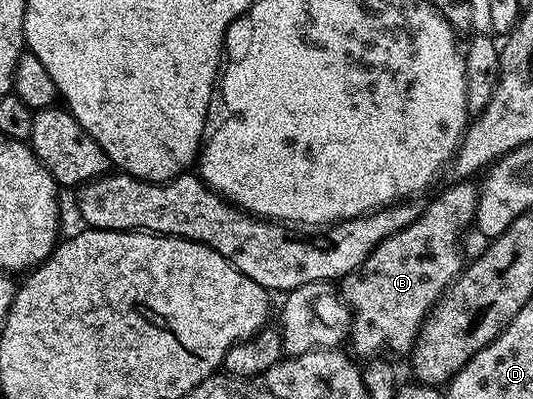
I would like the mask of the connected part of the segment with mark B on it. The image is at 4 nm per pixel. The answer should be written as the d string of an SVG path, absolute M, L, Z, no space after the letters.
M463 178L455 183L459 184L449 185L428 208L424 207L420 211L419 217L414 222L405 226L405 230L385 238L385 242L377 245L373 254L365 258L362 266L343 277L341 295L351 310L349 345L351 344L350 351L356 357L359 355L371 358L376 354L387 352L410 353L415 347L415 339L419 337L419 329L423 327L423 322L431 313L431 309L463 271L465 257L461 241L463 233L475 223L479 188L476 181L471 178Z

